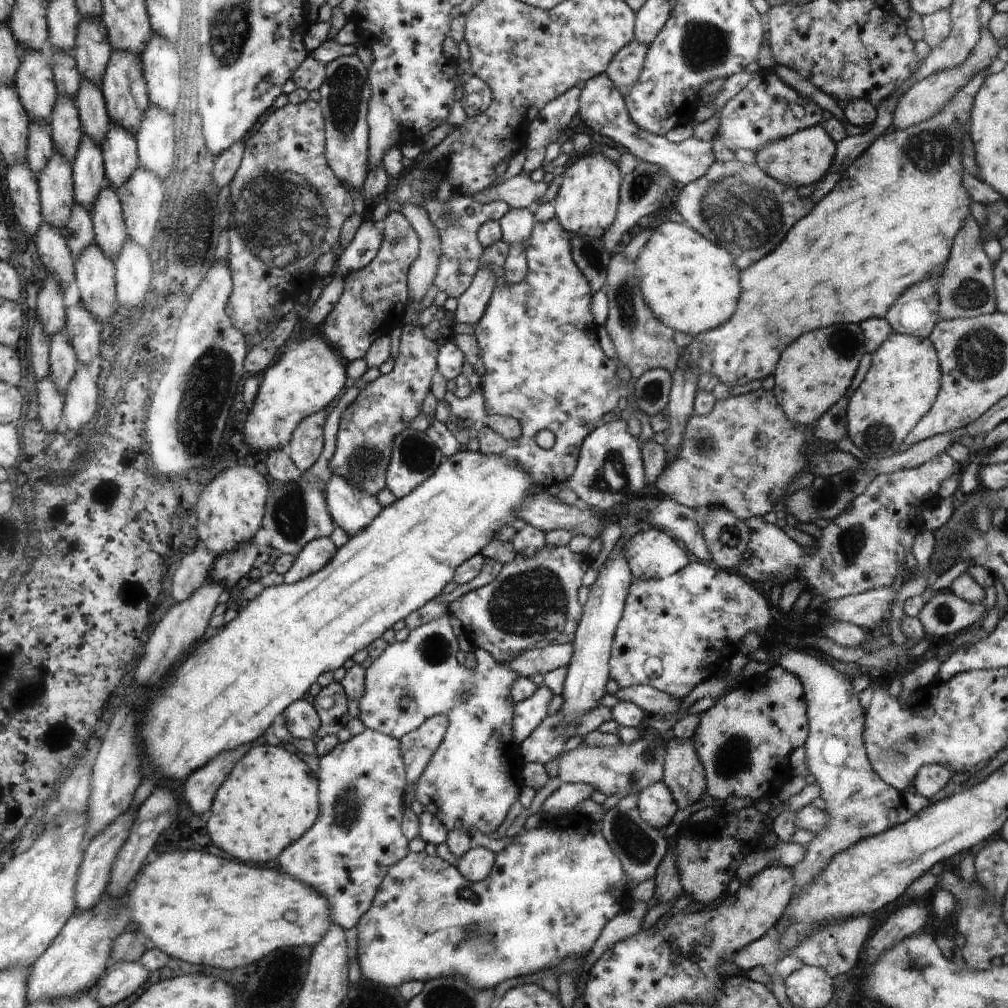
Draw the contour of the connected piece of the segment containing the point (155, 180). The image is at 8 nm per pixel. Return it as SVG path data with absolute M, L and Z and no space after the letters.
M139 166L129 183L115 192L121 202L129 238L142 248L152 248L154 226L158 224L164 202L162 183L156 174Z

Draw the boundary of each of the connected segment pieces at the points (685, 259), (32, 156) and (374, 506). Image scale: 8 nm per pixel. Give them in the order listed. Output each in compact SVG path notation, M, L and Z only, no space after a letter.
M670 221L659 225L649 235L644 252L638 256L635 263L639 268L641 291L646 304L652 309L654 316L669 325L670 329L695 337L728 323L737 311L741 294L741 269L737 267L732 253L729 249L722 248L722 245L714 244L685 223Z
M30 122L28 156L25 160L34 176L38 178L38 174L53 155L54 148L48 124Z
M332 475L324 486L324 493L327 511L333 520L333 524L338 524L338 527L345 530L346 534L349 534L350 537L364 531L382 512L378 500L372 498L365 490L359 489L356 485L352 484L348 478Z

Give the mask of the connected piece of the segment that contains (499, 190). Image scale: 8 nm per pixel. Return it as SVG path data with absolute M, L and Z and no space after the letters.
M521 171L497 187L491 186L490 189L486 189L486 192L468 196L482 204L501 200L512 208L526 209L534 213L543 204L547 188L546 182L534 182L530 176Z

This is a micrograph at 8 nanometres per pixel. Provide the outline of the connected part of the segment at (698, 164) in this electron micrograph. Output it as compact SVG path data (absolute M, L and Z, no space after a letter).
M606 73L589 78L579 96L577 121L582 121L592 130L599 132L606 138L618 142L638 160L646 161L665 168L674 182L679 186L687 185L707 173L715 160L711 141L701 141L692 136L679 143L670 142L665 136L661 137L639 126L630 118L625 107L621 92L614 86Z

